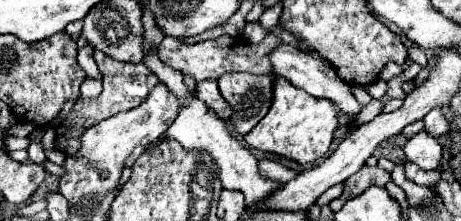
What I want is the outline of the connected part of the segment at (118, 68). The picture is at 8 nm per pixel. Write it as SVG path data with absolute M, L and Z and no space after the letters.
M94 50L94 60L96 60L96 64L98 64L98 68L100 68L100 72L102 72L104 90L102 90L102 94L100 94L98 98L80 98L80 100L74 104L72 112L64 118L64 122L62 122L64 128L60 126L60 128L56 130L56 134L58 134L58 136L56 136L56 148L58 148L60 152L74 154L74 152L80 148L78 138L80 138L80 134L82 134L86 128L90 128L90 126L98 124L100 120L110 118L110 116L114 116L114 114L118 114L118 112L126 112L126 110L130 110L130 108L140 106L140 104L146 100L148 92L158 84L158 78L154 78L152 70L148 70L142 62L138 62L138 64L134 64L134 62L118 62L118 60L114 60L114 58L106 56L106 54L102 54L100 50Z

